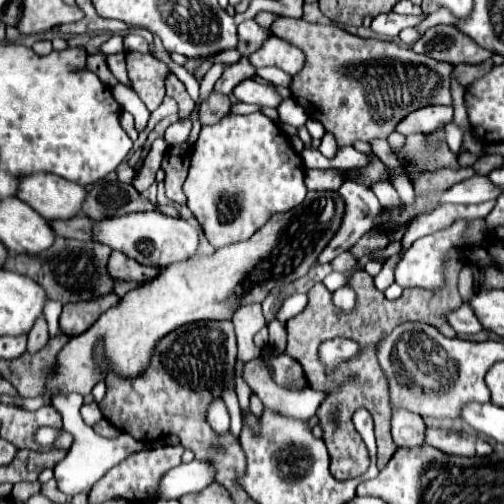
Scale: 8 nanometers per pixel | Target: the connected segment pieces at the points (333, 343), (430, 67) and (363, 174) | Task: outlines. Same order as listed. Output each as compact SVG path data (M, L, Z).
M338 337L338 339L330 339L330 341L322 343L322 347L320 347L320 359L326 365L326 369L334 369L342 361L358 355L358 351L360 351L360 347L354 341Z
M280 17L272 23L272 33L298 49L304 51L306 63L300 73L292 77L290 95L304 107L310 119L320 121L328 133L332 133L338 145L352 145L356 139L370 141L374 137L388 137L390 131L404 119L408 113L426 107L426 105L452 105L450 97L450 73L452 65L436 61L428 55L418 55L412 49L404 49L392 41L380 39L362 39L346 33L336 25L318 25L304 19Z
M368 155L366 167L348 169L348 171L342 171L342 175L344 175L344 179L360 179L360 183L368 183L368 187L372 187L372 183L388 181L390 169L376 155Z

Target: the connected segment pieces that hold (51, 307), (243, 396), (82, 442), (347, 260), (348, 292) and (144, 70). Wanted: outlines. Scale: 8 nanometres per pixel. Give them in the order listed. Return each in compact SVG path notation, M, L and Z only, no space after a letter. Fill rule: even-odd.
M48 299L48 303L44 305L44 315L50 327L50 335L58 335L60 327L58 327L58 317L62 313L62 303L56 303L54 299Z
M238 361L238 383L236 383L236 393L238 393L238 399L240 399L240 407L242 407L242 409L248 409L248 407L250 407L250 387L242 381L242 367L244 367L244 363Z
M60 395L60 399L52 399L52 407L56 411L60 411L60 415L64 419L64 429L70 431L74 437L74 443L68 449L68 455L54 467L54 477L58 481L58 489L70 497L80 495L80 493L88 493L92 489L92 485L98 479L102 479L108 469L112 469L114 465L124 461L128 455L144 449L144 443L132 439L126 433L122 433L118 439L106 439L106 437L96 435L92 431L92 427L88 427L80 417L82 403L84 403L82 395Z
M350 251L338 255L338 257L332 261L332 267L334 267L336 271L350 271L354 265L356 265L356 259L352 259Z
M344 285L338 291L334 291L334 303L342 311L352 311L354 309L354 303L356 303L356 295L354 295L354 291L348 285Z
M128 51L126 67L128 67L128 77L132 81L132 89L144 101L144 105L150 111L154 111L166 95L164 79L170 73L168 65L162 63L160 59L152 57L150 53L144 55L144 53L136 53L136 51Z

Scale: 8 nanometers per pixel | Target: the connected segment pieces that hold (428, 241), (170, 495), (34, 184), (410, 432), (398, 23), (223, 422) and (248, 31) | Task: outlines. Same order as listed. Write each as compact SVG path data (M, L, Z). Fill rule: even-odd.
M456 221L444 231L416 239L396 265L396 283L400 287L440 289L444 285L444 255L450 247L460 247L466 225L468 221Z
M200 461L180 463L162 477L156 501L180 499L182 495L198 493L204 487L208 487L212 481L216 481L216 467L212 467L212 463L200 463Z
M52 173L24 175L16 197L30 203L44 219L70 219L80 213L86 189Z
M394 409L392 411L392 437L398 447L414 447L424 443L424 421L420 415Z
M394 11L386 13L386 15L378 15L372 21L372 29L378 37L382 39L396 39L398 33L406 27L416 27L418 23L422 23L428 17L428 13L422 15L398 15Z
M214 399L210 405L208 405L208 413L206 413L206 421L208 425L212 427L212 431L224 435L228 433L230 429L230 415L228 415L228 409L224 405L222 399Z
M244 21L238 25L238 51L242 55L252 55L252 51L260 49L264 39L268 39L272 33L268 29L262 29L254 21Z

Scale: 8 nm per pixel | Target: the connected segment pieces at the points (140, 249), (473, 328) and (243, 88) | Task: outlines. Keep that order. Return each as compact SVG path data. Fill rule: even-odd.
M160 211L130 213L120 215L116 219L100 219L96 221L96 229L92 227L92 239L98 243L106 243L108 247L122 251L126 257L150 267L166 267L170 263L190 259L198 249L198 231L184 219L170 217Z
M462 303L456 311L446 313L444 317L446 317L448 325L452 325L452 327L454 327L454 331L456 331L456 333L470 335L470 333L478 333L478 331L482 331L482 325L478 323L478 319L476 319L474 311L472 311L466 303Z
M244 81L234 89L234 97L244 103L260 105L260 107L278 107L282 103L280 93L276 91L274 85L260 85L252 81Z

